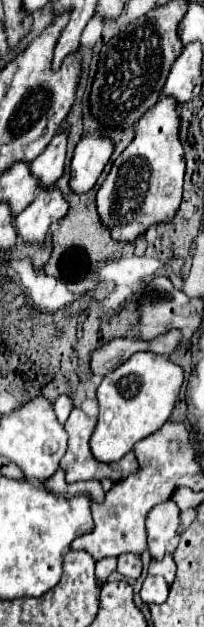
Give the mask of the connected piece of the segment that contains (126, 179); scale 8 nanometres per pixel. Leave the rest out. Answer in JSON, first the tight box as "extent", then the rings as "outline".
{"extent":[96,94,184,242],"outline":[[[162,94],[162,98],[150,108],[150,110],[146,110],[146,116],[142,116],[140,120],[138,120],[138,124],[136,124],[136,138],[132,140],[132,144],[114,160],[114,164],[112,164],[112,170],[110,170],[110,174],[108,174],[108,178],[104,180],[104,184],[102,184],[102,188],[98,190],[98,196],[96,196],[96,202],[98,202],[98,214],[100,214],[100,220],[102,220],[102,224],[112,232],[112,238],[114,240],[118,240],[118,242],[132,242],[132,240],[136,240],[142,232],[146,232],[152,224],[158,224],[158,222],[168,222],[168,220],[172,220],[174,216],[176,216],[176,210],[178,210],[178,206],[180,206],[180,200],[182,200],[182,180],[184,180],[184,148],[182,148],[182,144],[180,144],[180,116],[178,116],[178,102],[176,102],[176,98],[170,98],[170,96],[164,96]]]}

